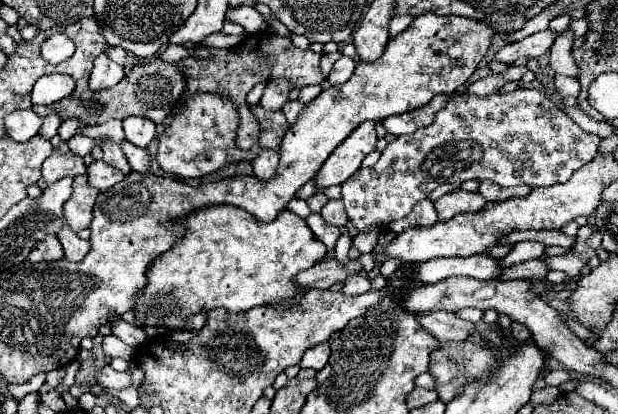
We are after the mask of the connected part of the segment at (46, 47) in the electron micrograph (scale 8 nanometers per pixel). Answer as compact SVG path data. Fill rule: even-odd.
M61 33L51 35L51 37L41 45L41 55L43 55L43 59L47 59L51 65L59 65L59 63L63 63L65 59L69 59L73 53L65 49L65 43L67 43L67 37L63 37Z

